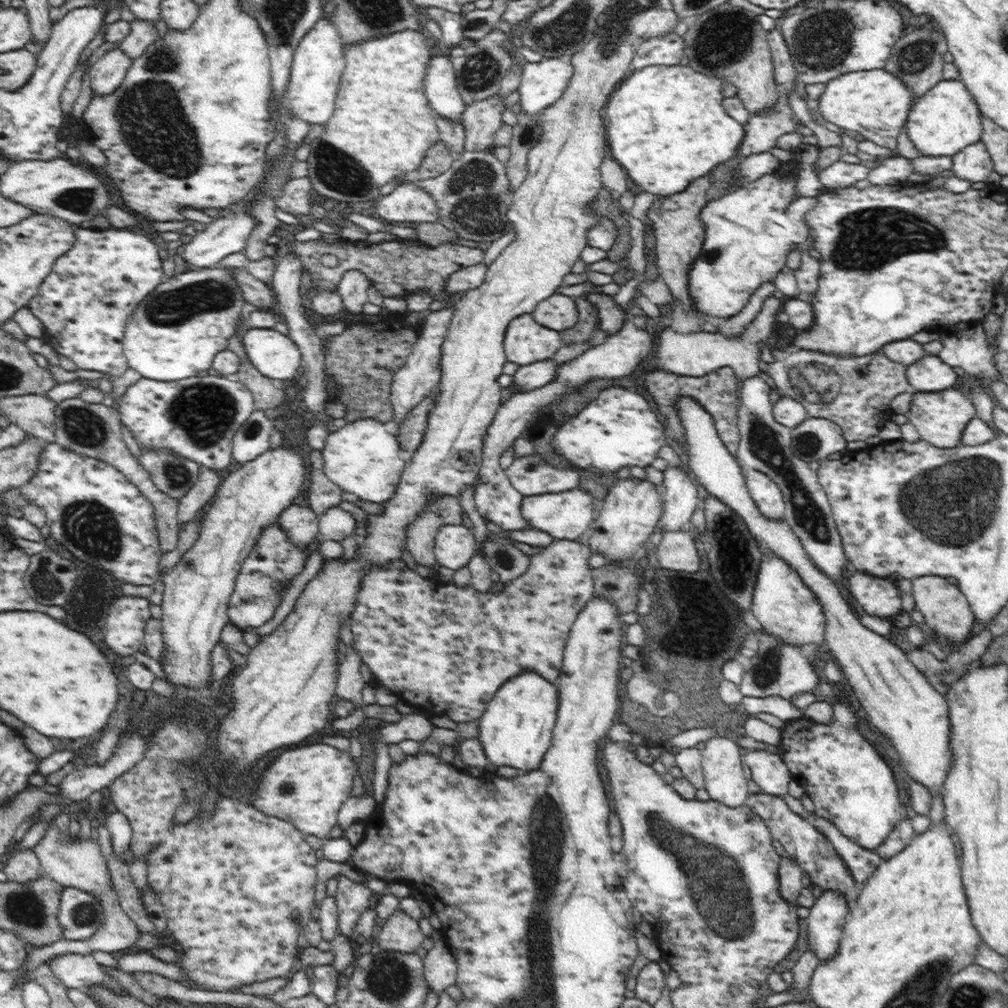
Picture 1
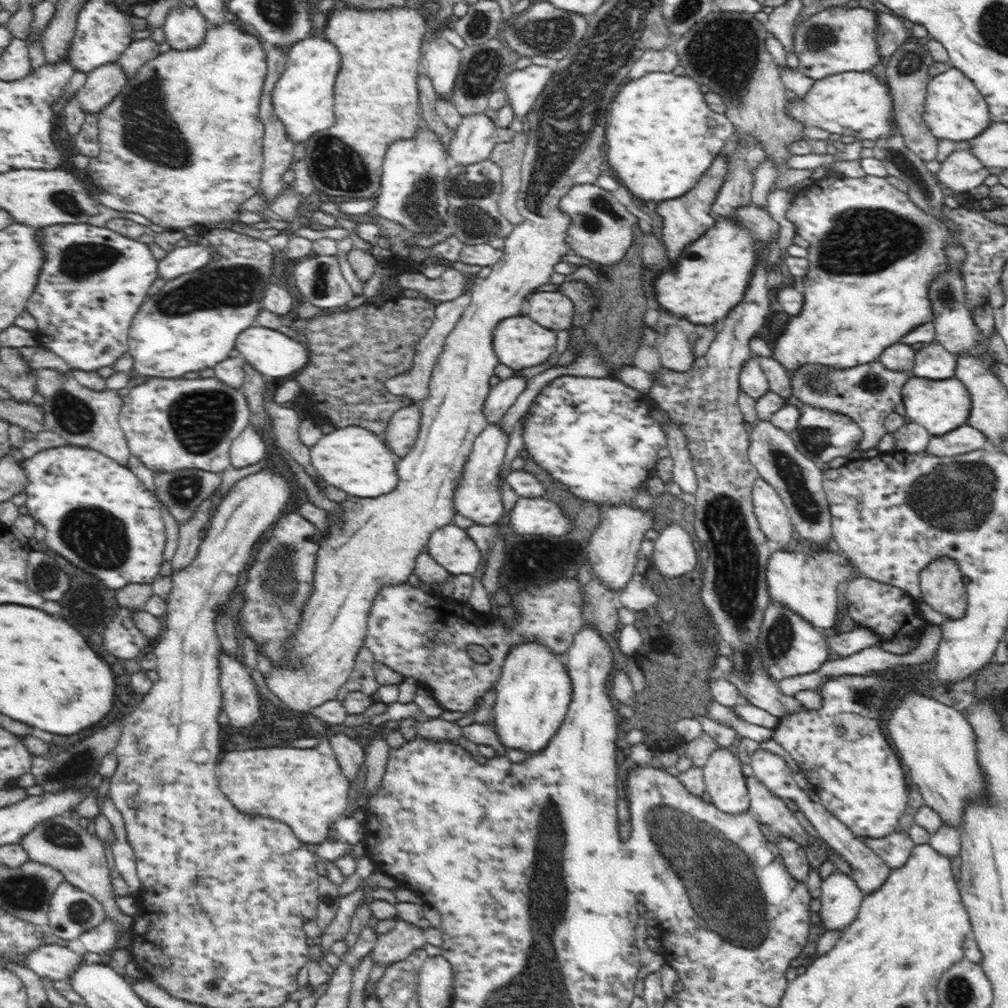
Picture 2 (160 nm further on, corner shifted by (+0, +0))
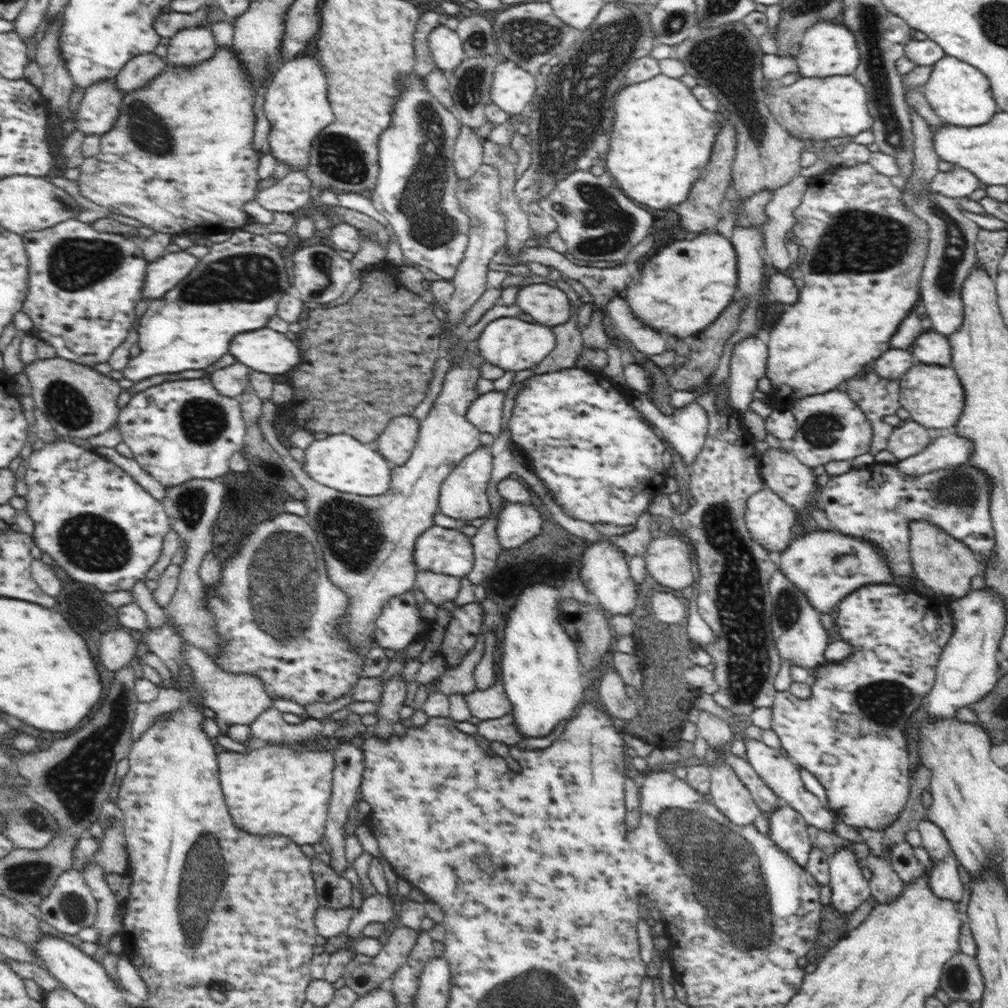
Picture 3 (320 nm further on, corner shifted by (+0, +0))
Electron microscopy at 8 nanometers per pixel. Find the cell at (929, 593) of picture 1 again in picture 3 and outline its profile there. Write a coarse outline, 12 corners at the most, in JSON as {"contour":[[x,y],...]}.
{"contour":[[909,522],[913,573],[934,600],[958,600],[982,573],[940,527]]}

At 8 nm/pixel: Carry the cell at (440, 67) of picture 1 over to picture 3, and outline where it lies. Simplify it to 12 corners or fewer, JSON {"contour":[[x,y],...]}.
{"contour":[[445,25],[428,46],[436,68],[450,76],[466,58],[463,39]]}

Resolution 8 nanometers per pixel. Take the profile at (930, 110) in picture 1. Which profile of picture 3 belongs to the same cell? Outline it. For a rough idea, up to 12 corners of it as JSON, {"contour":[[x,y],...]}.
{"contour":[[946,54],[921,91],[945,124],[976,128],[998,109],[990,80]]}

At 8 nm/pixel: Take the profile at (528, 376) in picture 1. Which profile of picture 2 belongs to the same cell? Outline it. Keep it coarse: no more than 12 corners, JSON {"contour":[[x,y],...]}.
{"contour":[[518,372],[491,387],[483,404],[489,424],[499,424],[527,387]]}

